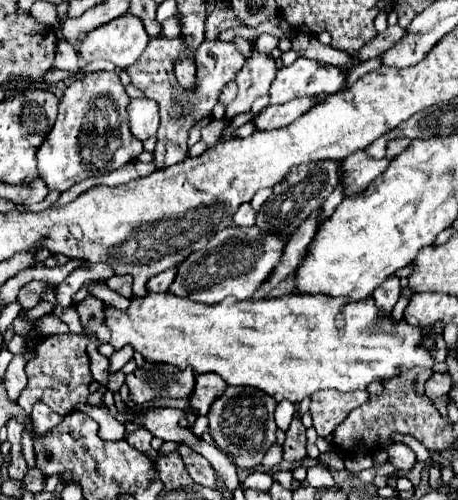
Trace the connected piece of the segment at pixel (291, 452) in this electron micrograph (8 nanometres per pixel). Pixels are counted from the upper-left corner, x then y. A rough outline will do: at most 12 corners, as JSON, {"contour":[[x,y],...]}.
{"contour":[[301,418],[285,434],[283,460],[295,462],[307,456],[307,438]]}

